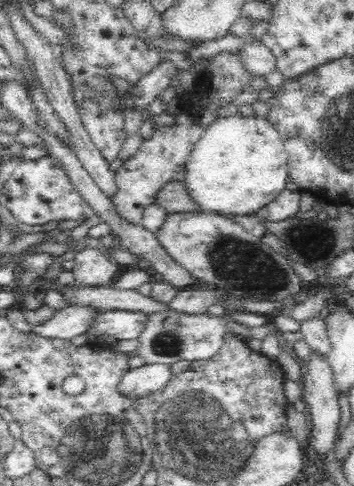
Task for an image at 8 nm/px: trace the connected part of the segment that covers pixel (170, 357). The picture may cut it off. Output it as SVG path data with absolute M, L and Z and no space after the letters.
M170 307L155 311L147 315L147 323L141 335L137 337L137 349L133 355L139 355L146 364L165 364L172 366L178 361L195 361L209 359L217 353L223 335L229 330L226 316L213 316L205 314L177 313Z

